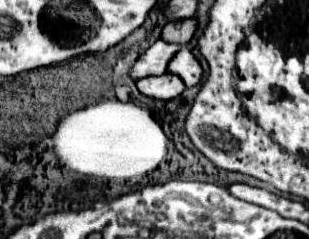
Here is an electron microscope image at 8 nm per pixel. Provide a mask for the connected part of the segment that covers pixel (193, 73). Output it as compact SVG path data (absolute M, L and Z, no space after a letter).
M182 48L182 50L172 58L172 62L168 64L168 72L178 74L188 88L198 86L198 84L202 82L202 76L204 76L202 64L200 64L200 60L192 54L190 48Z

